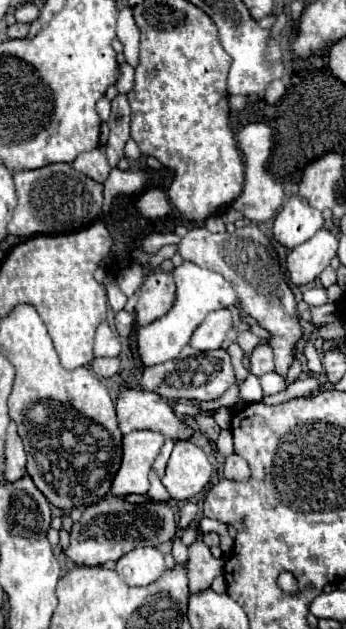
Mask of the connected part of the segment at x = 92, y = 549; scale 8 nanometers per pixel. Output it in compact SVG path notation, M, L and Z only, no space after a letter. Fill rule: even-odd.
M104 498L84 510L82 520L72 526L70 546L66 556L76 564L98 566L108 560L118 560L136 546L160 546L176 536L174 512L166 502L148 502L144 506L132 506L122 498Z

